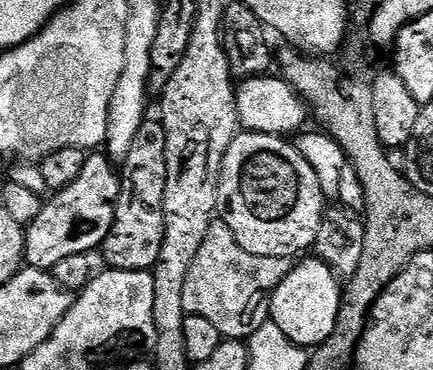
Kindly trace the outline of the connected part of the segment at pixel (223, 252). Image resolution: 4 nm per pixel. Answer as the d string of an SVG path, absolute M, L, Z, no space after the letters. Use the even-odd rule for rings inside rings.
M213 222L206 242L202 242L202 250L198 250L194 262L190 262L182 306L187 315L206 318L206 322L211 322L220 331L221 337L247 341L255 337L261 326L269 323L268 303L272 291L286 274L290 274L292 267L294 264L289 257L255 256L242 250L223 222Z

